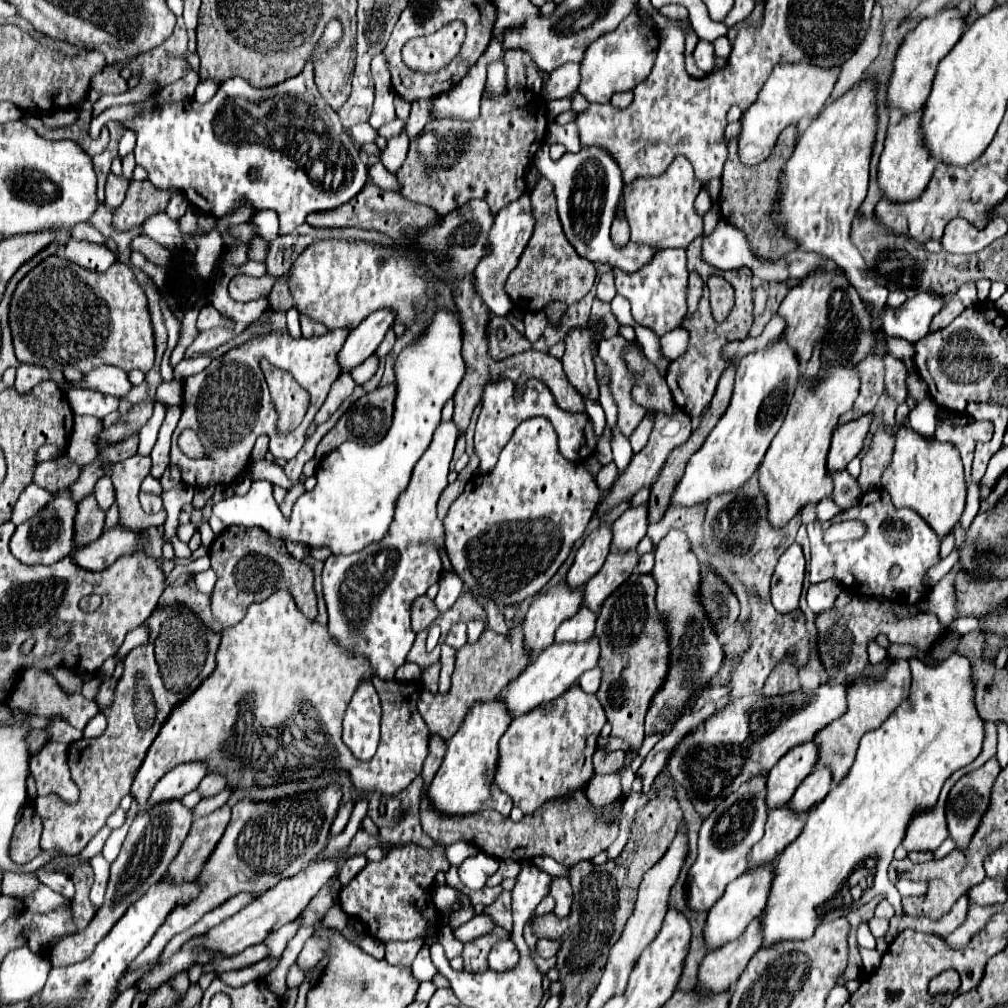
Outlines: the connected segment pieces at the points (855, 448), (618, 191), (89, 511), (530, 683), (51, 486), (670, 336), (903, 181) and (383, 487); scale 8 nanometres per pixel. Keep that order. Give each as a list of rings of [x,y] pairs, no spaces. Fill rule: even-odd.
[[[866,413],[854,421],[838,423],[832,435],[832,445],[828,453],[828,471],[844,469],[852,457],[856,457],[864,445],[864,439],[872,425],[872,413]]]
[[[544,143],[534,155],[534,165],[554,185],[558,215],[566,239],[572,243],[578,255],[590,261],[610,263],[612,267],[620,267],[624,271],[638,271],[654,257],[656,249],[648,245],[628,243],[624,249],[618,249],[610,241],[610,223],[622,195],[624,181],[618,163],[614,163],[612,155],[604,147],[582,147],[578,153],[564,153],[558,161],[552,161],[548,155],[548,145]]]
[[[90,495],[78,505],[78,515],[74,517],[74,551],[98,539],[102,531],[104,531],[104,513],[98,511],[98,503],[94,495]]]
[[[590,639],[586,643],[552,643],[550,647],[546,647],[544,651],[540,651],[536,655],[536,659],[532,659],[528,663],[528,667],[516,677],[512,679],[512,683],[508,683],[508,687],[502,691],[502,695],[498,697],[506,711],[510,713],[510,717],[520,717],[528,711],[532,711],[534,707],[538,707],[540,703],[546,703],[546,701],[552,701],[560,695],[564,695],[572,683],[578,681],[578,677],[596,667],[598,663],[598,653],[600,653],[600,647],[598,647],[598,639]]]
[[[62,457],[40,463],[34,473],[34,483],[48,491],[58,491],[70,487],[78,479],[78,475],[80,475],[80,467],[72,463],[68,457]]]
[[[676,327],[662,337],[662,351],[668,359],[680,357],[688,347],[688,331],[684,327]]]
[[[920,111],[914,115],[904,115],[898,125],[888,129],[888,137],[884,141],[884,151],[878,163],[878,185],[882,187],[884,197],[892,199],[892,203],[908,203],[918,199],[920,193],[928,187],[932,173],[936,169],[934,159],[922,145],[922,135],[918,133],[920,131],[918,121],[920,121]]]
[[[438,309],[434,319],[428,323],[424,335],[418,341],[414,341],[410,347],[406,347],[396,359],[394,369],[396,369],[398,395],[396,395],[396,403],[394,403],[394,421],[392,421],[388,435],[380,443],[370,445],[370,447],[360,447],[352,441],[346,441],[340,447],[336,447],[330,455],[322,457],[322,461],[316,467],[316,481],[318,481],[316,487],[312,491],[304,491],[296,499],[290,517],[282,515],[282,511],[273,497],[273,485],[266,480],[253,481],[250,491],[246,495],[232,495],[224,501],[212,503],[212,515],[216,515],[228,527],[230,525],[244,525],[244,527],[258,525],[264,531],[268,531],[268,535],[274,539],[298,541],[310,549],[326,547],[334,555],[336,553],[350,555],[354,551],[360,551],[368,543],[382,539],[386,535],[390,523],[394,521],[396,501],[398,501],[400,493],[404,491],[404,487],[408,485],[416,461],[428,449],[434,429],[440,425],[440,411],[442,411],[444,403],[454,397],[458,385],[462,383],[464,375],[466,375],[466,363],[462,361],[460,349],[462,349],[462,327],[460,327],[458,317],[450,311]]]

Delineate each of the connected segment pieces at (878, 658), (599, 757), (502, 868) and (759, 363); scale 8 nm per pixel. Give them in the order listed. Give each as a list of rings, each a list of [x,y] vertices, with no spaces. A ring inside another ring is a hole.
[[[874,641],[868,645],[868,659],[870,659],[870,665],[876,665],[876,663],[882,663],[886,659],[886,649],[876,645]]]
[[[599,749],[593,755],[593,767],[596,773],[615,772],[623,765],[624,756],[622,750],[608,753],[604,749]]]
[[[506,859],[500,863],[498,871],[488,878],[487,886],[497,886],[506,878],[516,878],[520,872],[520,865],[512,859]]]
[[[784,341],[742,357],[736,371],[732,401],[704,445],[688,459],[684,475],[670,497],[670,505],[692,507],[706,503],[712,495],[738,491],[738,487],[742,487],[742,483],[746,483],[762,463],[772,437],[782,425],[782,411],[788,409],[798,379],[798,359]]]

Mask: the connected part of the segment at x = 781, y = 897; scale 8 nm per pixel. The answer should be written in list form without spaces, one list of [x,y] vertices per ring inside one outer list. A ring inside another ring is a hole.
[[[956,653],[956,655],[950,655],[948,661],[942,661],[938,667],[928,667],[928,665],[924,665],[924,663],[922,663],[920,659],[916,659],[916,657],[910,657],[908,663],[910,663],[910,669],[912,669],[912,689],[910,689],[908,699],[906,699],[878,729],[868,731],[868,733],[862,737],[860,747],[858,747],[858,755],[856,755],[856,761],[854,761],[850,773],[848,773],[836,787],[830,789],[830,793],[826,795],[826,799],[824,799],[820,805],[816,805],[816,807],[808,813],[806,825],[804,825],[804,829],[800,831],[798,839],[796,839],[794,843],[790,843],[790,845],[782,851],[782,855],[778,857],[778,861],[776,861],[776,865],[774,865],[774,879],[772,879],[768,903],[766,903],[766,907],[764,907],[764,911],[762,911],[762,915],[758,917],[758,919],[760,919],[760,931],[762,931],[762,945],[760,945],[760,949],[772,947],[774,943],[780,943],[780,941],[786,941],[786,939],[810,939],[810,937],[814,935],[816,927],[818,927],[822,921],[826,923],[826,921],[834,921],[834,919],[838,919],[838,917],[844,917],[844,915],[848,915],[854,907],[858,909],[862,903],[872,901],[872,899],[874,899],[876,895],[880,895],[880,893],[882,893],[884,897],[888,897],[888,901],[894,905],[896,917],[902,917],[902,915],[904,915],[902,899],[900,899],[896,887],[888,881],[888,873],[886,873],[890,861],[894,859],[894,849],[900,845],[900,841],[902,841],[902,837],[904,837],[904,829],[906,829],[910,817],[912,817],[916,811],[924,811],[924,809],[934,807],[934,803],[936,803],[936,799],[938,799],[938,795],[940,795],[940,789],[942,789],[944,781],[946,781],[956,769],[968,765],[970,761],[974,761],[974,759],[978,757],[978,753],[980,753],[980,749],[982,749],[982,739],[984,739],[984,725],[982,725],[982,719],[980,719],[978,713],[976,713],[974,699],[972,699],[974,691],[972,691],[972,681],[970,681],[970,675],[972,675],[972,673],[970,673],[970,661],[968,661],[964,655],[958,655],[958,653]],[[870,861],[874,861],[874,867],[866,867]],[[862,867],[866,867],[866,871],[868,871],[868,875],[866,875],[866,887],[862,889],[862,895],[856,899],[856,897],[852,895],[852,889],[850,889],[848,881],[850,881],[850,875],[856,873],[856,871],[860,871]]]

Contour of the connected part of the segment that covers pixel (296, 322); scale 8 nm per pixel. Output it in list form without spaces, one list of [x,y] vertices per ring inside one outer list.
[[[290,307],[290,309],[288,309],[288,333],[290,333],[294,339],[300,339],[300,337],[302,337],[300,319],[298,319],[296,307]]]

